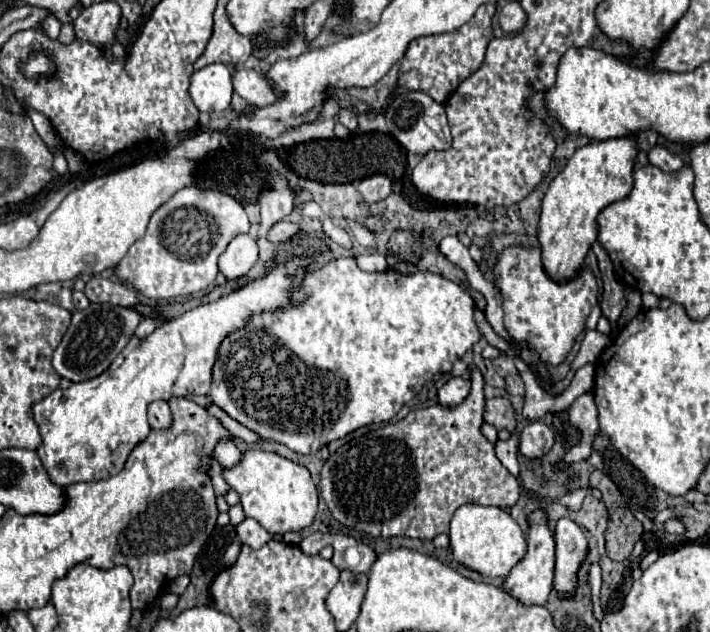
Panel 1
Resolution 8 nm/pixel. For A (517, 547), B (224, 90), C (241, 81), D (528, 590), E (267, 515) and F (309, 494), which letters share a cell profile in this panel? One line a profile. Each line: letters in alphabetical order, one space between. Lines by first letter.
A
B
C
D
E F

